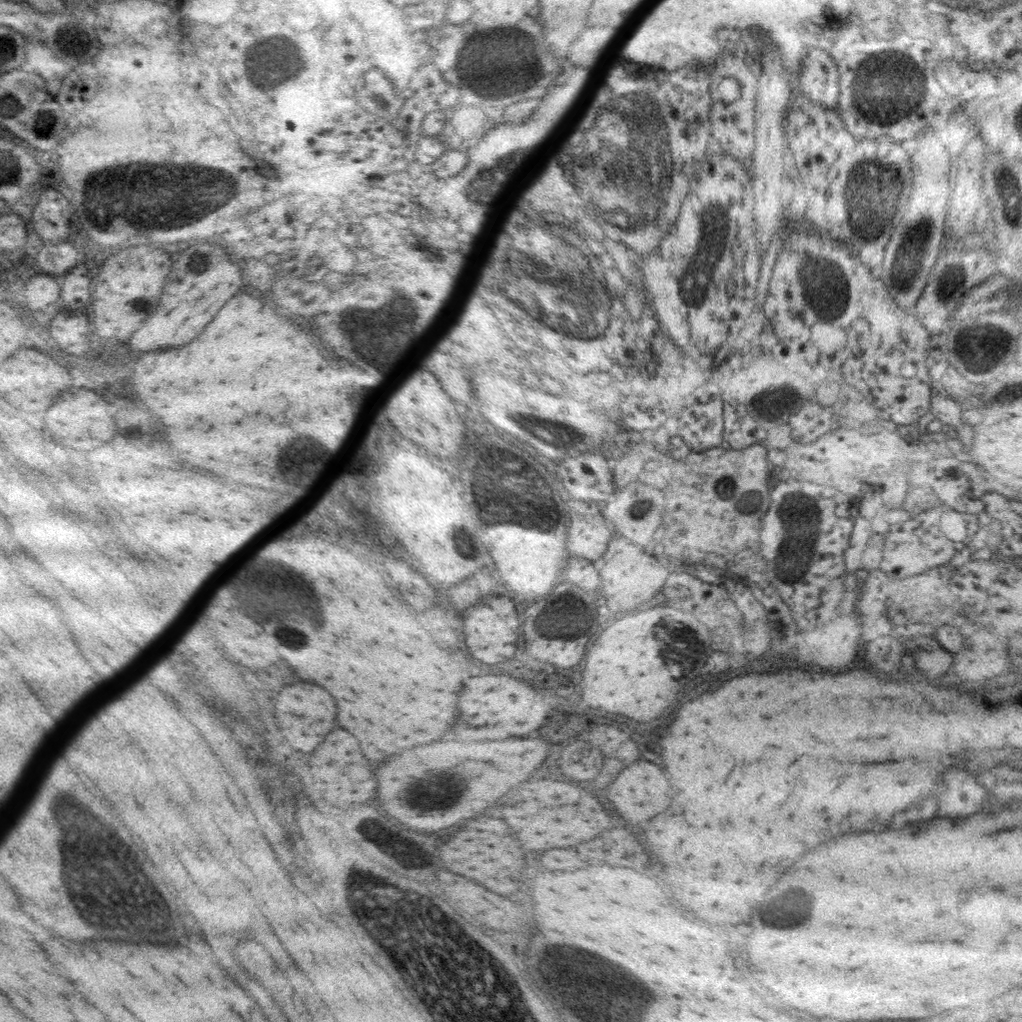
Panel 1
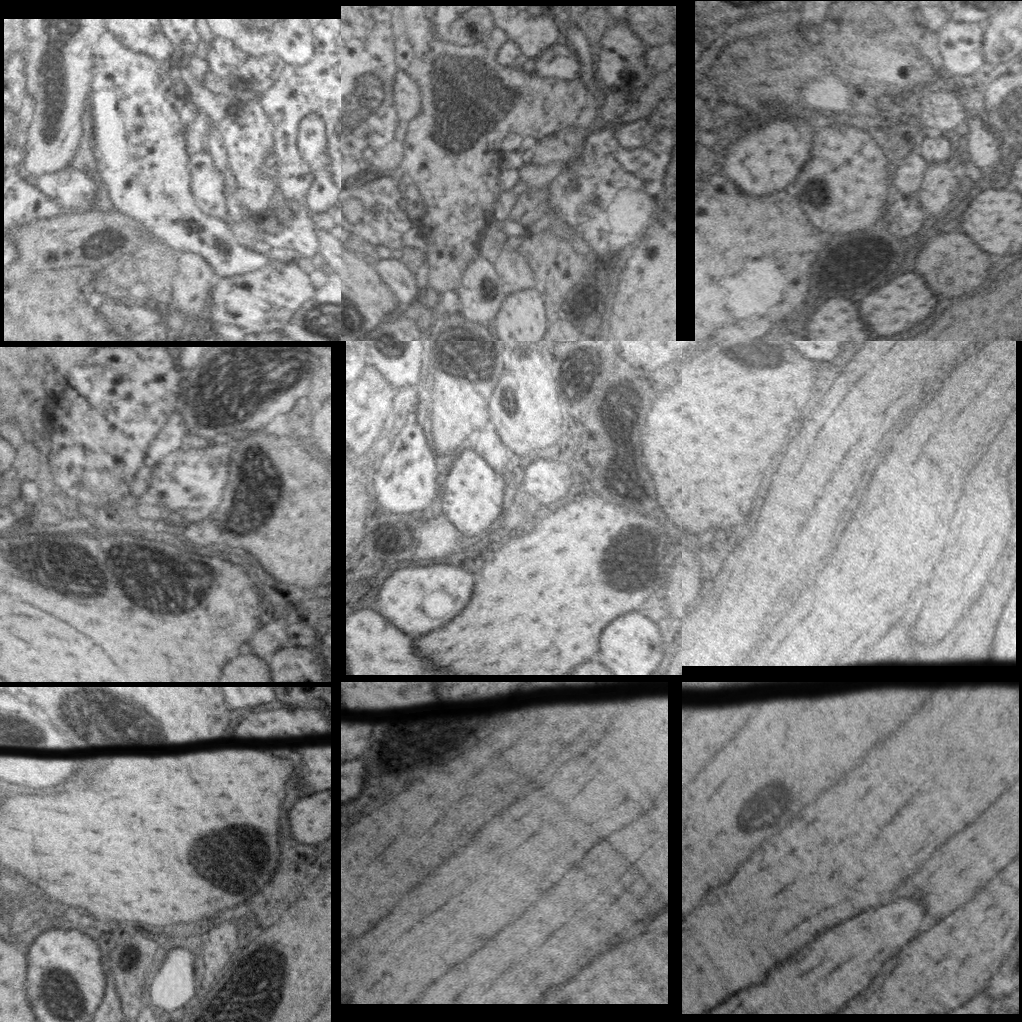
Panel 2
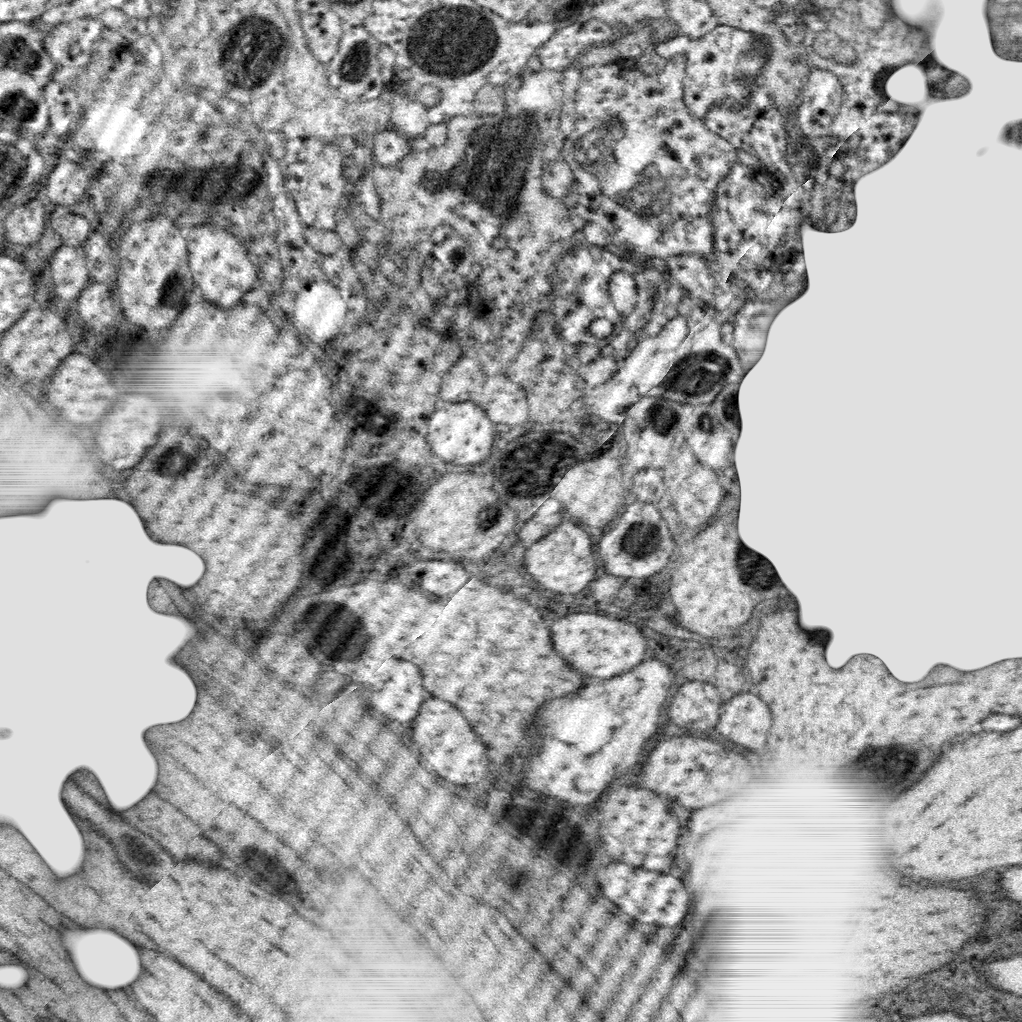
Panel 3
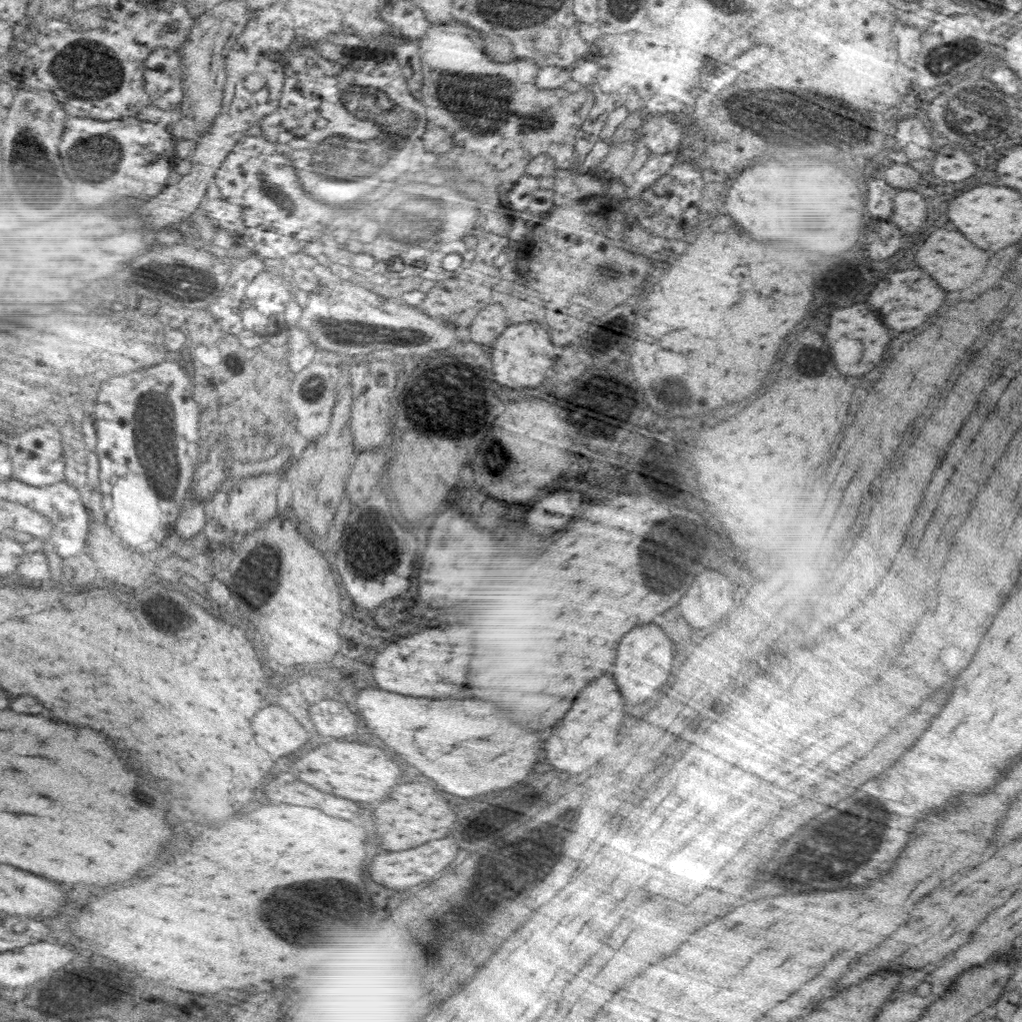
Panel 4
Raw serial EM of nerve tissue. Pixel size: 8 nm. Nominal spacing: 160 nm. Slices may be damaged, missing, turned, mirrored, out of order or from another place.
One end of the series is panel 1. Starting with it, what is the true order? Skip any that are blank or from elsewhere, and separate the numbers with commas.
1, 4, 3, 2

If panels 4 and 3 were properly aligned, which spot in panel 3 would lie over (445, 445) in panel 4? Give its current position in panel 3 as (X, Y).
(572, 488)

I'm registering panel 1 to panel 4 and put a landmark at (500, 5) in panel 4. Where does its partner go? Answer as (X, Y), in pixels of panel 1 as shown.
(523, 71)

